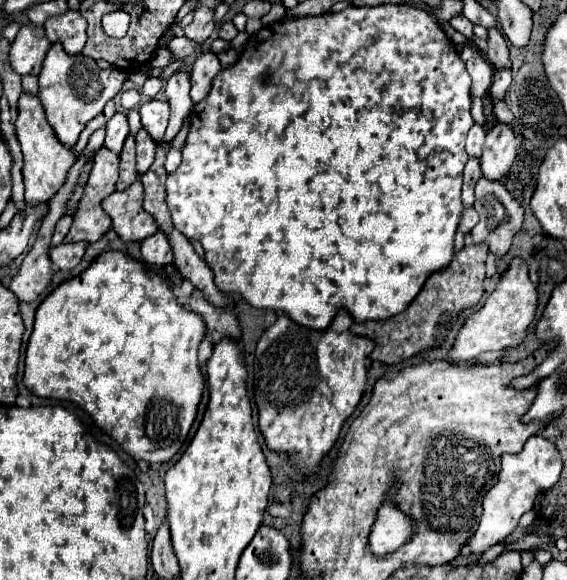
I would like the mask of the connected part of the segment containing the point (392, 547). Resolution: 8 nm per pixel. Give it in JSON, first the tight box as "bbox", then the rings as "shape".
{"bbox":[369,483,417,557],"shape":[[[393,483],[385,493],[385,499],[377,511],[375,523],[369,533],[369,549],[375,557],[387,557],[395,553],[403,543],[407,543],[415,533],[417,525],[411,515],[405,515],[397,503],[395,495],[399,493],[399,483]]]}

